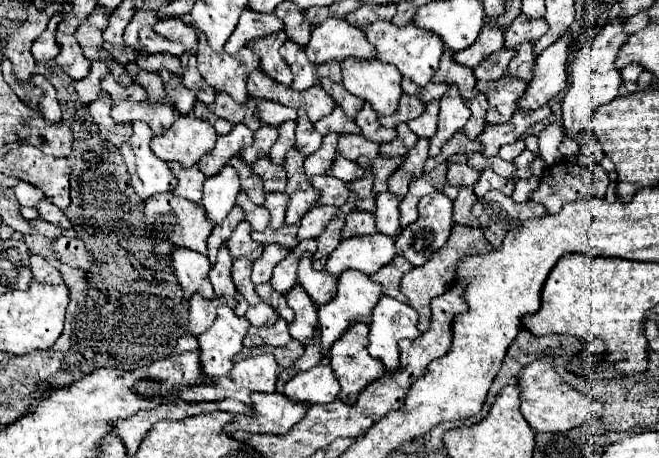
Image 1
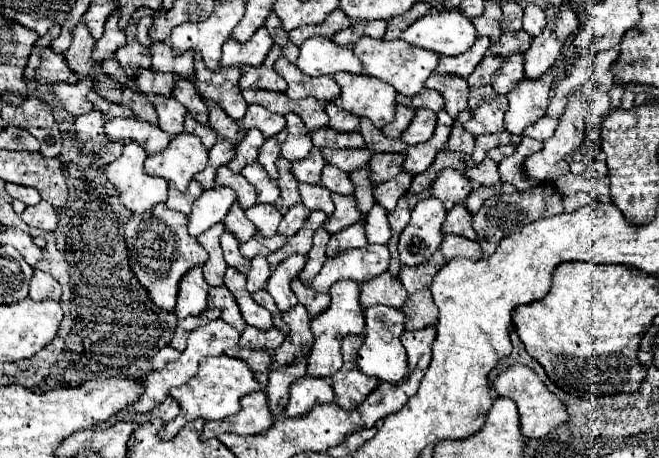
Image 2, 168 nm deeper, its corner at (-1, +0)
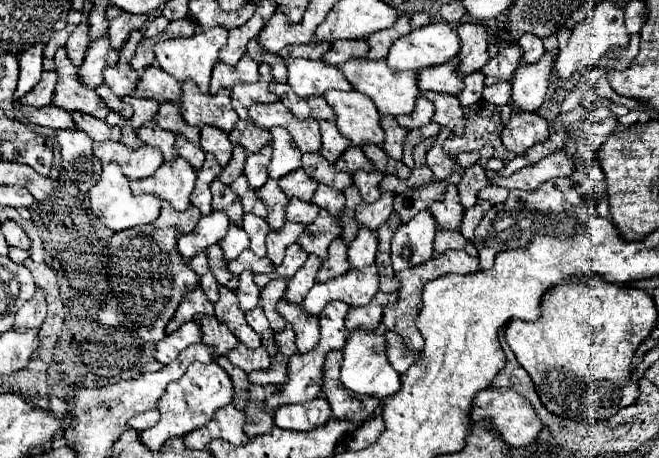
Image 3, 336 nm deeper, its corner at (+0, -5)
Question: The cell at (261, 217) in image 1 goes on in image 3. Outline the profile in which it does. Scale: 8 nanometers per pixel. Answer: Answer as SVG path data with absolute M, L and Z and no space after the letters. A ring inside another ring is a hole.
M229 224L229 230L225 234L225 238L221 240L221 248L223 248L223 256L227 262L235 260L245 248L249 248L249 236L245 234L245 230L241 226L233 226Z

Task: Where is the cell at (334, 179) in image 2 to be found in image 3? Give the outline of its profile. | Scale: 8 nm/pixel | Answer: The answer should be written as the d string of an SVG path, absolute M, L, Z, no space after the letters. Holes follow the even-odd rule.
M319 186L313 196L313 204L327 208L331 214L341 214L345 208L345 194L339 190L329 190L329 186Z

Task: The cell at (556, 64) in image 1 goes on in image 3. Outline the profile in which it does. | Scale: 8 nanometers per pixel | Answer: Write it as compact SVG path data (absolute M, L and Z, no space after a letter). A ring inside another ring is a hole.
M513 110L509 124L501 132L503 146L515 154L523 154L529 146L549 138L549 124L539 112Z

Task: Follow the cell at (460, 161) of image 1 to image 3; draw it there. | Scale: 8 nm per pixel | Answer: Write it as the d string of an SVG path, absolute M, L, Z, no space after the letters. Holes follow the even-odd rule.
M455 184L447 186L447 190L443 194L443 200L433 202L431 214L433 214L439 228L445 228L445 230L459 228L461 218L463 218L463 206L459 202L459 194L457 194Z

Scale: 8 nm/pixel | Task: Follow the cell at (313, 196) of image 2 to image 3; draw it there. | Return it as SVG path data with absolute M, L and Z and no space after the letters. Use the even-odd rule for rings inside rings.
M291 198L287 204L287 220L295 220L301 224L315 222L319 212L321 212L319 206L313 206L311 202L299 202L299 198Z

